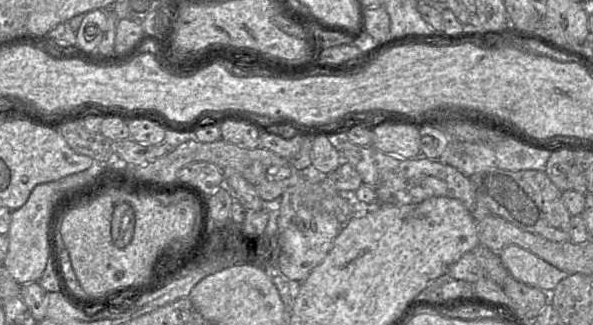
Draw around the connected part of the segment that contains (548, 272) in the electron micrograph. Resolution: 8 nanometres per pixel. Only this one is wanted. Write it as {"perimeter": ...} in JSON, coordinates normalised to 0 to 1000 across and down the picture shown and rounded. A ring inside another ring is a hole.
{"perimeter":[[[872,754],[852,760],[841,785],[863,852],[924,905],[936,889],[944,865],[960,849],[960,840],[946,834],[909,788]]]}

